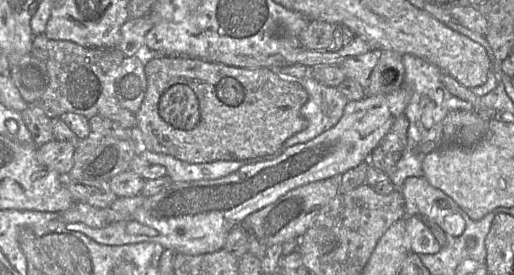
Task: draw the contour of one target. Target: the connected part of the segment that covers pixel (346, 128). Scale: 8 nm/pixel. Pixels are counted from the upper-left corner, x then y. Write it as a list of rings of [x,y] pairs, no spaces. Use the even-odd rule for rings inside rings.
[[[402,86],[397,91],[387,95],[366,95],[360,101],[348,101],[341,119],[335,126],[306,143],[296,144],[286,149],[276,159],[242,166],[236,172],[219,179],[174,182],[156,195],[146,197],[142,205],[128,219],[109,223],[103,228],[93,228],[84,223],[66,224],[66,228],[83,233],[103,245],[120,246],[154,242],[161,244],[165,249],[173,250],[175,253],[187,255],[219,251],[224,248],[230,231],[243,224],[250,214],[275,202],[297,187],[342,175],[349,169],[368,161],[371,152],[388,133],[395,120],[404,114],[410,99],[410,89]]]

